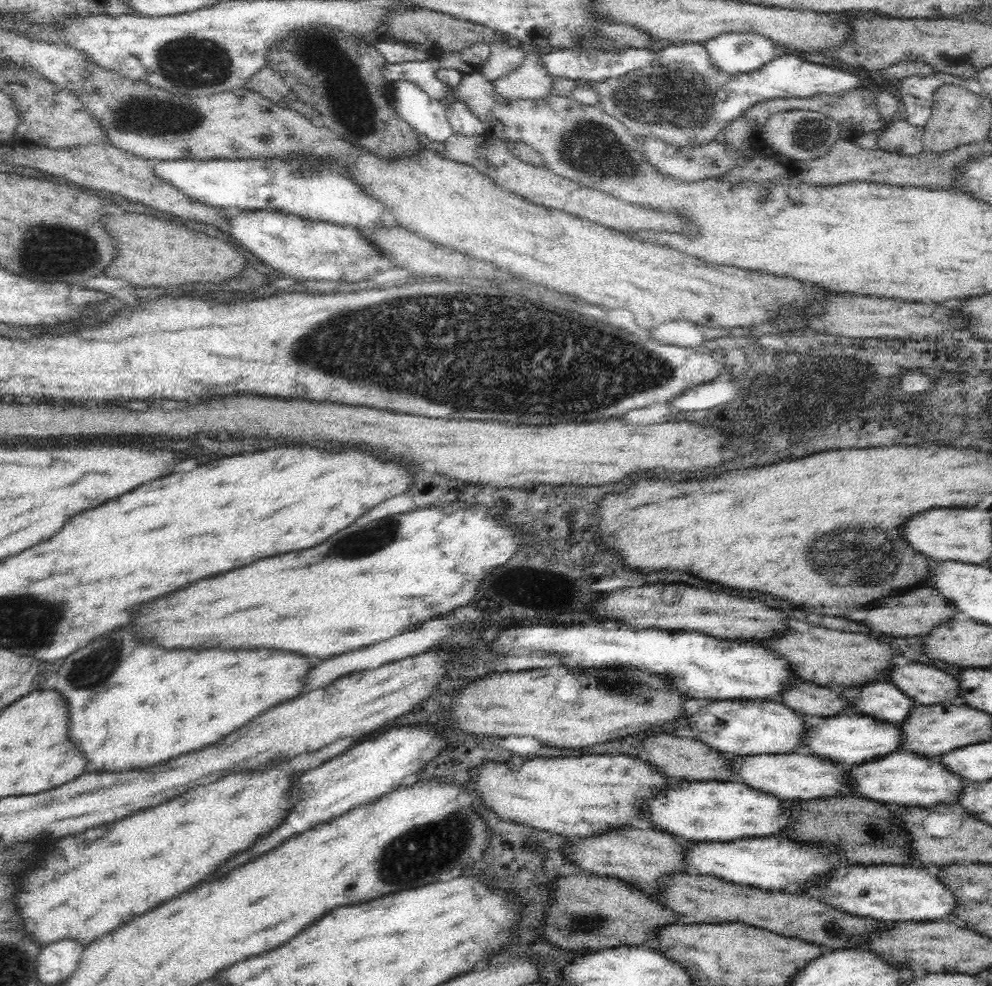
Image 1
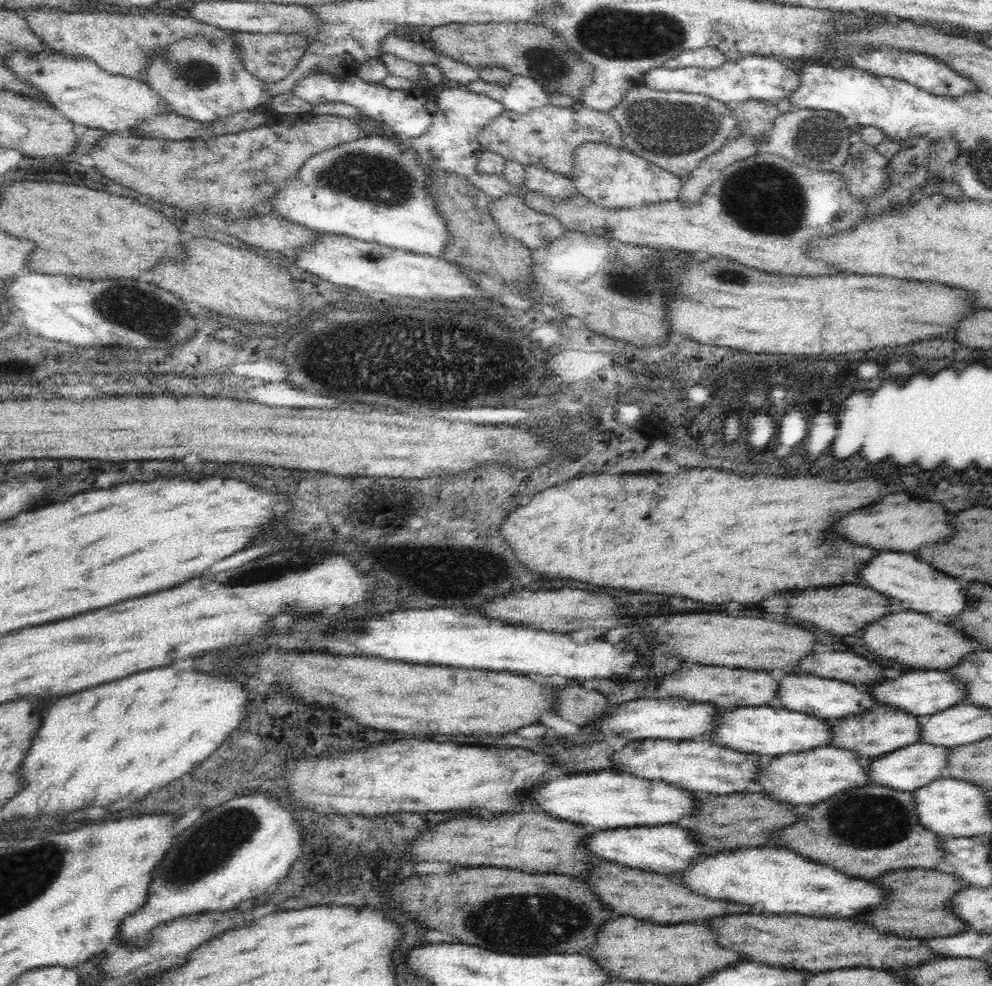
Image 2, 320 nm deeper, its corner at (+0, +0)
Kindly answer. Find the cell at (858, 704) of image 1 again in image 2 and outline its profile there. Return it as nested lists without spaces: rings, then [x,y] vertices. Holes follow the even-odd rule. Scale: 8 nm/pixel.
[[[792,672],[785,674],[778,680],[778,691],[774,705],[832,722],[836,718],[860,714],[860,712],[875,706],[875,701],[869,692],[864,692],[855,685],[809,674],[796,675]]]

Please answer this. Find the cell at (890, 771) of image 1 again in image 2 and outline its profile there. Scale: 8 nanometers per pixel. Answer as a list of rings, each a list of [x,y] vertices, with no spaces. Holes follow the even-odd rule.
[[[830,746],[812,748],[812,750],[800,750],[788,754],[767,757],[759,763],[758,774],[754,778],[751,791],[764,793],[764,795],[790,806],[798,804],[816,804],[830,795],[858,788],[866,784],[864,766],[857,762],[856,753],[849,750]]]

